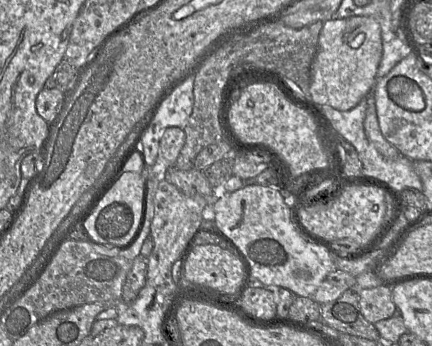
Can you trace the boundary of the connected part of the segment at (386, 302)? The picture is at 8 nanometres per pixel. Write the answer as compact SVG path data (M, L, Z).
M384 284L362 289L359 293L359 307L364 318L375 324L394 315L396 305L392 300L392 290Z

